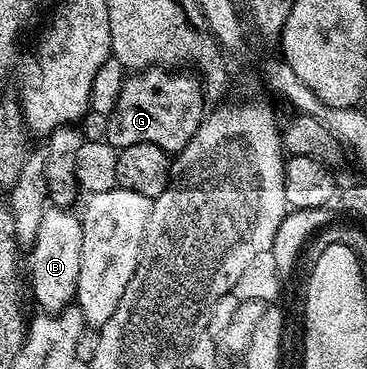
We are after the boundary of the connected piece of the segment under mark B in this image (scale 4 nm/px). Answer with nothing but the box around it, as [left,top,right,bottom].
[27,208,83,314]

